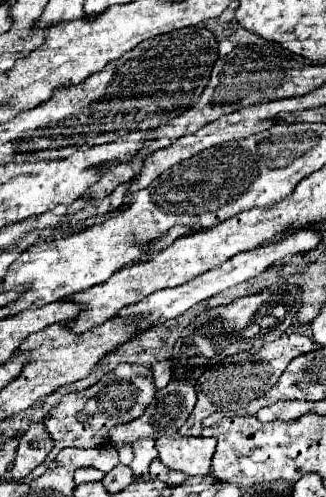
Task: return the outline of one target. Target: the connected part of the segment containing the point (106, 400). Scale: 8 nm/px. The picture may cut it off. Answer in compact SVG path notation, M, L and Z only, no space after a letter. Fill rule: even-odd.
M120 363L114 371L106 373L96 385L92 385L84 391L74 391L74 393L64 395L62 401L44 417L46 429L50 429L50 435L52 435L56 445L54 445L52 453L48 455L48 459L36 471L32 471L32 477L40 477L48 469L48 463L58 455L60 449L64 449L64 447L90 449L90 447L102 445L112 427L122 425L122 423L130 423L136 417L140 417L142 411L148 407L148 403L154 399L156 387L152 381L154 381L154 377L152 377L152 369L148 365ZM82 409L86 409L92 415L90 423L78 421L78 415Z

